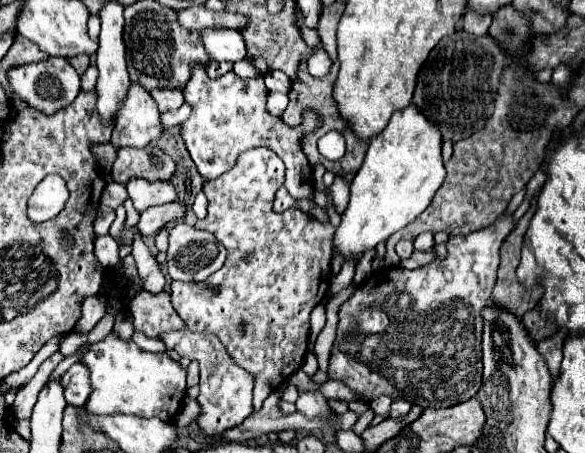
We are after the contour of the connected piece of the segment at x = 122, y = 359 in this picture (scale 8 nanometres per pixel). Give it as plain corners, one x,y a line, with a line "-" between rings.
111,330
103,340
89,344
89,350
79,354
81,364
87,364
91,374
91,396
85,408
93,414
135,414
143,418
161,418
171,422
179,414
185,396
185,376
187,372
167,354
153,354
141,350
133,340
125,342
115,330

